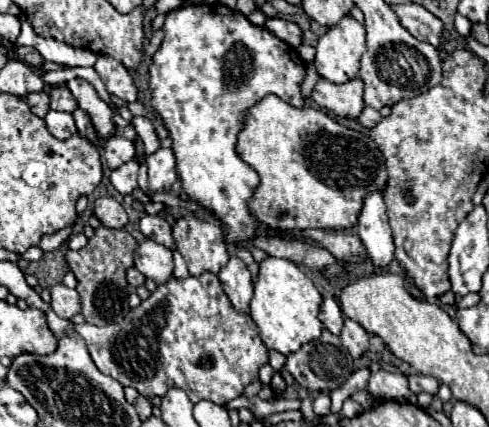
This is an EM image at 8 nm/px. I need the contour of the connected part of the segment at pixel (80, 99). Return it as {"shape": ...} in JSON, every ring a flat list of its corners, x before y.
{"shape":[[71,79,67,81,67,87,71,89,77,105,91,117,97,137,109,139,111,135,115,135,117,127,113,123,113,109,97,95,93,85,85,79]]}

